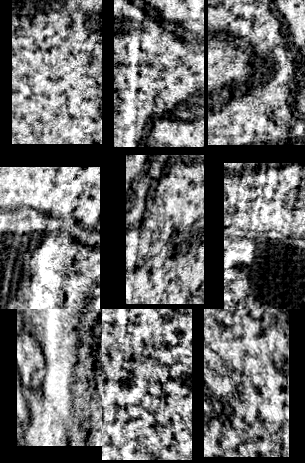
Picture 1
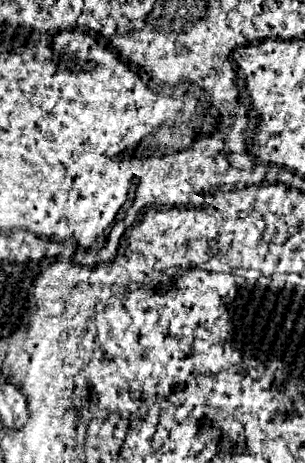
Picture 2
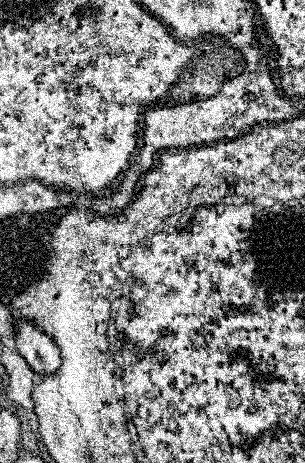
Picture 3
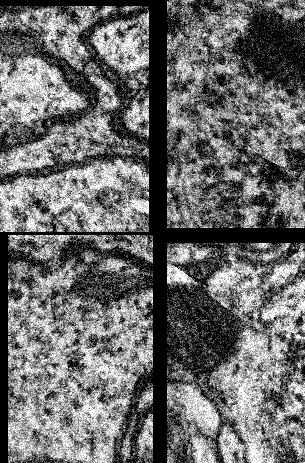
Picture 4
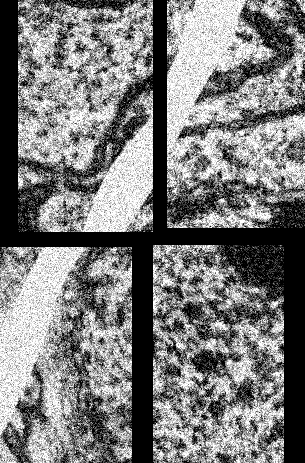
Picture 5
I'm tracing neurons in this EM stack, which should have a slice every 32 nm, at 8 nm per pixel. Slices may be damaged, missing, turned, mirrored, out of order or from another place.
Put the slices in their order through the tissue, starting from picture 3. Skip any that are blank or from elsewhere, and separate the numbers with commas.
3, 2, 1, 5, 4

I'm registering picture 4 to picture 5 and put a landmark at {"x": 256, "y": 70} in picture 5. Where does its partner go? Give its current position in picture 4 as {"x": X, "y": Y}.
{"x": 58, "y": 116}

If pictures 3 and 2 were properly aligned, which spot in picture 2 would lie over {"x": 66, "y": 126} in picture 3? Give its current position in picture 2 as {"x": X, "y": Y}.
{"x": 62, "y": 175}

